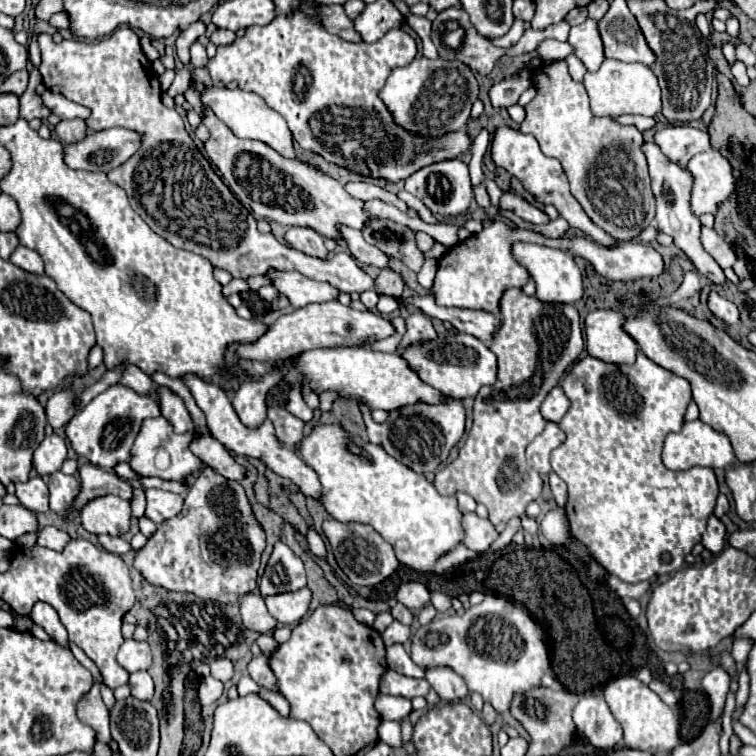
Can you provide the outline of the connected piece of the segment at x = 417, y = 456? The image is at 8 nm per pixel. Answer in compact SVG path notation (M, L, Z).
M359 400L359 410L363 414L369 440L373 444L383 446L383 450L389 456L393 456L407 468L415 470L417 474L435 472L439 464L447 460L451 448L461 440L465 432L465 408L461 400L451 400L449 404L439 404L439 406L427 406L427 404L405 406L405 408L389 412L387 422L383 424L377 424L371 418L371 408L361 400Z

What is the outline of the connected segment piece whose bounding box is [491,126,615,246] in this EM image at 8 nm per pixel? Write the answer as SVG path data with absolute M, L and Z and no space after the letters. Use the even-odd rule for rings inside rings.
M499 126L495 130L495 136L491 140L491 156L493 156L493 162L501 168L505 168L511 176L519 178L525 186L525 190L541 204L553 204L559 214L573 226L573 228L579 228L583 230L587 236L591 236L595 242L599 242L601 246L613 246L615 240L605 234L603 230L599 230L585 214L585 210L579 206L579 202L571 196L569 192L569 184L567 184L567 178L563 174L563 168L561 164L555 160L555 158L547 158L541 150L539 150L539 144L535 142L535 138L531 134L523 134L511 126Z

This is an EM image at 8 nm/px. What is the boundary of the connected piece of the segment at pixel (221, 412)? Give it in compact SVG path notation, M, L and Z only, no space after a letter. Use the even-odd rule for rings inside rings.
M185 374L181 376L181 380L187 384L187 388L191 390L197 406L203 410L205 418L207 418L207 426L211 430L211 434L231 452L235 454L243 454L243 456L251 456L251 458L261 458L261 462L265 466L269 466L275 474L279 476L285 476L289 478L291 482L295 482L299 486L299 490L313 498L313 500L321 500L321 484L319 484L319 478L315 474L315 470L311 470L299 456L293 448L287 448L283 446L277 438L275 438L275 432L273 432L273 422L268 418L263 422L263 426L259 430L251 430L247 426L241 424L241 420L237 418L225 390L221 386L217 386L215 382L205 382L203 378L199 378L197 374Z

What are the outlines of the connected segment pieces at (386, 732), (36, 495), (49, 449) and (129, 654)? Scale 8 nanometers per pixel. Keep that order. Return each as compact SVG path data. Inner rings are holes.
M381 720L377 732L379 732L379 740L389 746L397 746L397 742L401 742L401 724L399 722Z
M31 476L25 484L17 482L15 484L15 496L19 498L19 502L39 514L39 512L47 512L49 510L49 502L47 502L47 484L39 478L39 476Z
M51 434L33 452L33 470L39 476L53 474L55 470L61 468L61 464L63 464L65 458L67 458L65 440L61 436L57 436L57 434Z
M125 640L119 648L117 662L127 670L127 672L137 672L137 670L147 670L151 666L151 650L147 642L137 642L137 640Z

